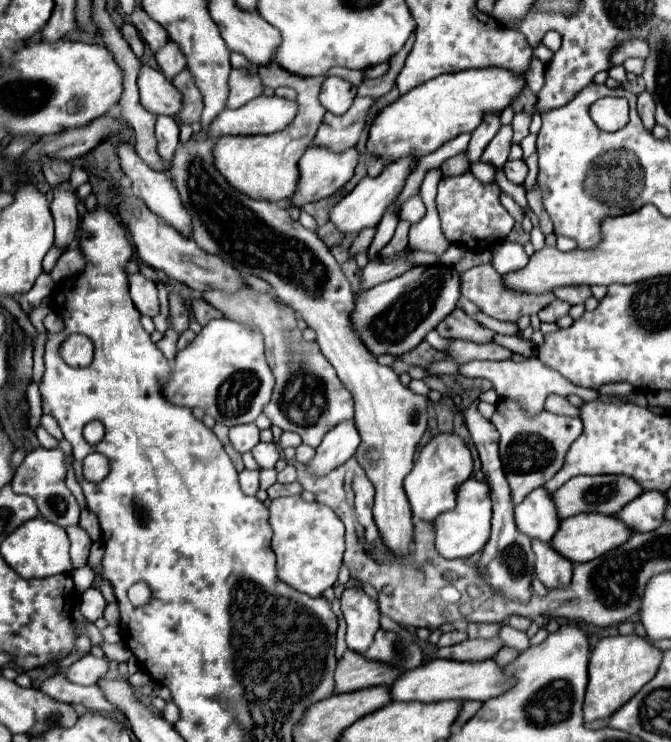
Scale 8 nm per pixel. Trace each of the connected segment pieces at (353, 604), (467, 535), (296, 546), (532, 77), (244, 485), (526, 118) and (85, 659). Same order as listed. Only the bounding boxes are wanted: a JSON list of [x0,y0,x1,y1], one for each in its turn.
[[340,588,380,654],[434,478,492,558],[270,496,344,598],[524,56,546,94],[240,470,258,496],[512,112,532,144],[66,654,108,686]]

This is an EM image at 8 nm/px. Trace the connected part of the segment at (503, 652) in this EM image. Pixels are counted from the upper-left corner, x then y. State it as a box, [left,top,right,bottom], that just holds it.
[494,648,519,666]

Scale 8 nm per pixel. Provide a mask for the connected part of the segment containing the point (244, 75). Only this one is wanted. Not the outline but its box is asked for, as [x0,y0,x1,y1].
[226,70,262,108]

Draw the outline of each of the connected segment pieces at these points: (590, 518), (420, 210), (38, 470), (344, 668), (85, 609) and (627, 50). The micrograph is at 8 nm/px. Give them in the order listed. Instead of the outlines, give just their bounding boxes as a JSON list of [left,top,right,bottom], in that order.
[[550,514,630,562],[398,194,426,222],[12,448,80,528],[334,650,400,694],[80,588,106,622],[610,40,646,64]]

